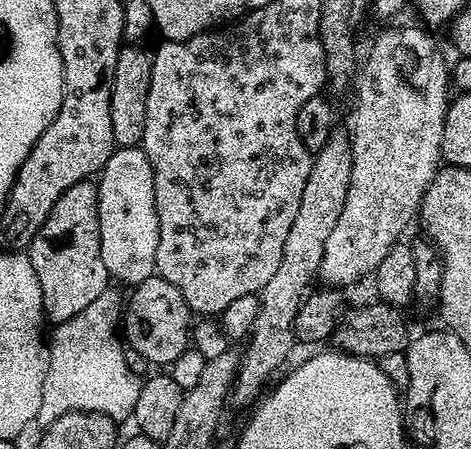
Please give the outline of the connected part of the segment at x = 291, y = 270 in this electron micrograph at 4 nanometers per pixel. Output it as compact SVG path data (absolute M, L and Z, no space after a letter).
M335 129L325 145L319 151L313 152L312 158L314 164L308 173L308 185L304 185L304 197L300 197L300 210L296 212L292 229L288 229L288 237L284 241L280 269L276 269L275 275L260 292L260 313L245 344L246 355L244 351L238 364L234 386L230 388L229 402L233 406L234 403L238 407L244 406L245 403L253 404L263 394L262 386L275 378L274 370L289 357L290 350L296 347L296 313L304 296L311 290L310 282L319 278L318 269L320 261L324 259L324 245L328 242L328 236L332 234L332 228L340 218L341 211L344 210L344 197L348 197L348 181L352 181L349 134L345 130Z

